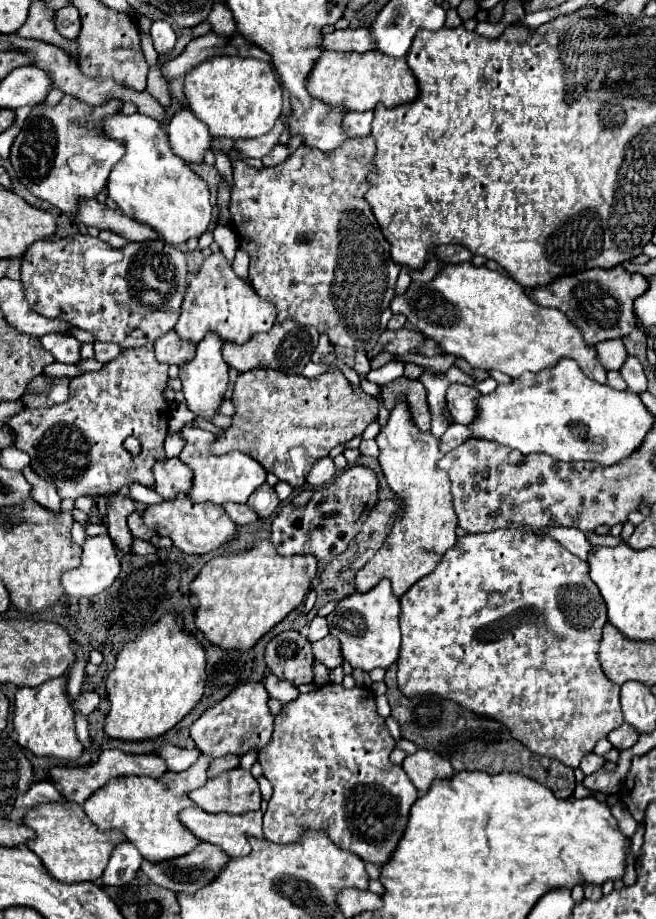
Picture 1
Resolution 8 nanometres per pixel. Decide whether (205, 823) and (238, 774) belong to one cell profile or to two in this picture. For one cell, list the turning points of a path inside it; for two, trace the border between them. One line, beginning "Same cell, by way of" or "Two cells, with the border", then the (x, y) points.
Two cells, with the border (196, 807), (202, 808), (205, 812), (210, 812), (213, 814), (227, 813), (234, 815), (248, 814), (249, 812), (259, 811), (261, 809)

